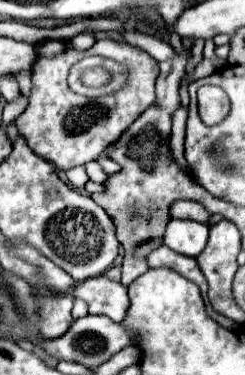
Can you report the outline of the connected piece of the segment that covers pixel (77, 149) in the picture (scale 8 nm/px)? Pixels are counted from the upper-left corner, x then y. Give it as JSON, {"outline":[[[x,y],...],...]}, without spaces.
{"outline":[[[98,40],[90,50],[78,54],[86,56],[104,56],[112,58],[118,64],[126,66],[128,82],[114,94],[88,100],[82,94],[76,94],[68,88],[68,70],[72,68],[74,50],[68,48],[60,56],[54,58],[38,58],[32,68],[32,94],[28,100],[28,108],[16,118],[18,132],[26,138],[26,144],[42,158],[56,164],[60,170],[70,170],[74,166],[82,166],[102,154],[110,144],[120,138],[120,132],[128,128],[144,110],[156,104],[156,76],[158,62],[146,54],[144,50],[130,46],[126,42],[114,40]]]}

